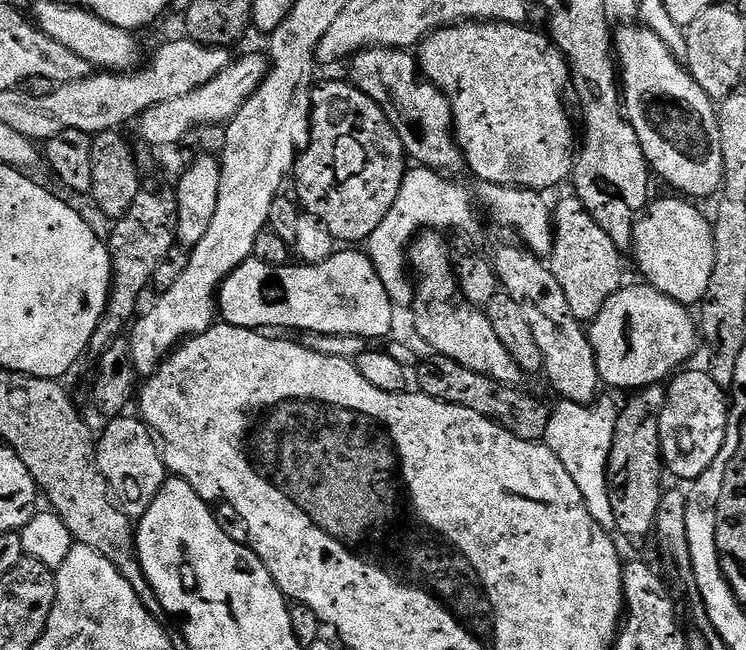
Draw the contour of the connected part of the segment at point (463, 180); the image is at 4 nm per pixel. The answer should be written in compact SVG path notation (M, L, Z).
M368 42L363 46L353 48L356 48L353 52L346 52L340 58L339 79L366 90L372 97L381 100L388 107L388 112L396 124L399 143L406 149L415 167L425 168L448 182L471 189L472 179L475 181L478 173L476 163L472 161L472 152L469 151L468 144L464 140L464 129L460 127L460 115L452 99L437 83L423 59L413 49L383 42Z

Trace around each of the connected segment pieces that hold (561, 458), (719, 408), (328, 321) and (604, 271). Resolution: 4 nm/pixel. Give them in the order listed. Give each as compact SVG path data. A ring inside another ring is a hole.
M604 396L598 397L589 408L564 406L553 411L546 447L558 463L566 466L566 471L570 478L574 478L578 490L582 490L582 498L586 502L586 510L590 510L590 518L594 518L598 526L612 530L616 523L608 493L608 463L614 442L614 426L618 422L620 410L615 399Z
M704 370L684 372L667 381L662 431L664 453L668 456L667 471L687 482L699 480L716 460L724 445L724 435L728 432L728 393L725 385Z
M255 254L240 260L216 286L219 323L249 330L306 326L326 332L387 337L392 328L394 308L363 255L333 254L318 264L295 263L272 264Z
M557 194L548 200L553 223L553 248L547 259L548 269L566 298L566 306L570 306L577 318L588 318L603 306L608 295L621 287L622 252L616 249L617 237L602 230L590 206L575 194L564 195L568 194Z

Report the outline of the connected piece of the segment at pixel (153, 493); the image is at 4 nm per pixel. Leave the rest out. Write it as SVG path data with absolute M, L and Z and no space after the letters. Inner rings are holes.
M109 419L104 425L104 432L102 428L99 433L102 446L100 472L106 478L109 488L126 505L128 515L133 518L142 517L154 502L166 479L160 445L155 435L141 428L135 419Z

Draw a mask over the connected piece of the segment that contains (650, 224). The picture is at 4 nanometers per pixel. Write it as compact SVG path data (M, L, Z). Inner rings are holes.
M653 199L643 211L632 217L626 242L626 264L640 279L637 281L678 310L685 310L691 304L692 307L699 305L712 266L709 225L700 221L699 214L692 207L691 203Z

